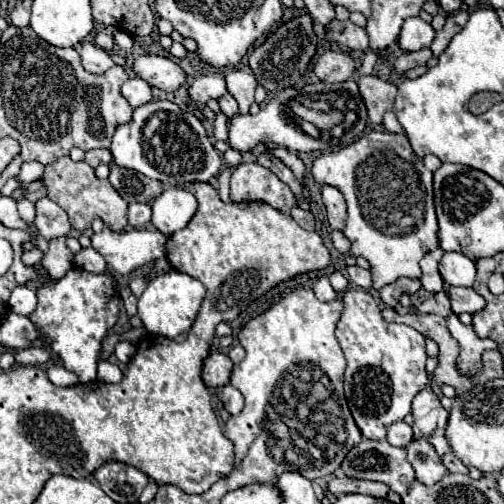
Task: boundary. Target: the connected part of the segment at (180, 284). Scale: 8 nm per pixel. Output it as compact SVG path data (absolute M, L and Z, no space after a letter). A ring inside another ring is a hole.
M172 269L164 275L158 275L156 279L152 279L148 283L146 291L138 299L138 315L150 333L174 339L176 335L190 331L190 327L198 315L200 303L204 299L204 293L206 293L206 289L198 279Z

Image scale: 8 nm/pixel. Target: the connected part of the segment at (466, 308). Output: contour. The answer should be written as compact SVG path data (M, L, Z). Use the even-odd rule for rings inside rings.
M448 287L448 297L452 303L452 311L458 313L478 313L486 307L486 301L472 287Z

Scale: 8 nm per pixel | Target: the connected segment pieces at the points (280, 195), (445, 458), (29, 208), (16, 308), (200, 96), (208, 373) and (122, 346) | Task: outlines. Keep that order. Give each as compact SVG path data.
M240 163L232 169L230 199L266 201L282 213L290 213L290 207L296 205L296 197L290 191L290 187L258 163Z
M454 453L442 455L442 463L446 465L446 469L448 469L450 473L468 473L468 467L466 467Z
M22 199L22 201L18 203L18 213L20 213L20 217L22 217L24 221L32 223L32 221L34 221L34 203L28 201L28 199Z
M26 285L14 287L8 305L10 305L10 311L14 311L18 315L30 315L36 309L36 293L32 289L28 289Z
M214 73L214 75L200 75L192 81L190 89L188 89L190 97L198 103L206 103L208 99L220 99L226 93L226 83L224 83L224 75Z
M212 351L204 359L204 369L202 369L202 381L206 387L224 387L230 381L232 373L232 361L226 353Z
M120 341L118 345L116 345L116 349L114 349L114 355L116 355L116 359L120 361L120 363L128 363L132 357L134 357L134 345L132 343L128 343L128 341Z

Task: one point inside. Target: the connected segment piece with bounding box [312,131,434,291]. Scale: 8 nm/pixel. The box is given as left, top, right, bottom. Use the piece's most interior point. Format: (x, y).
(388, 191)

